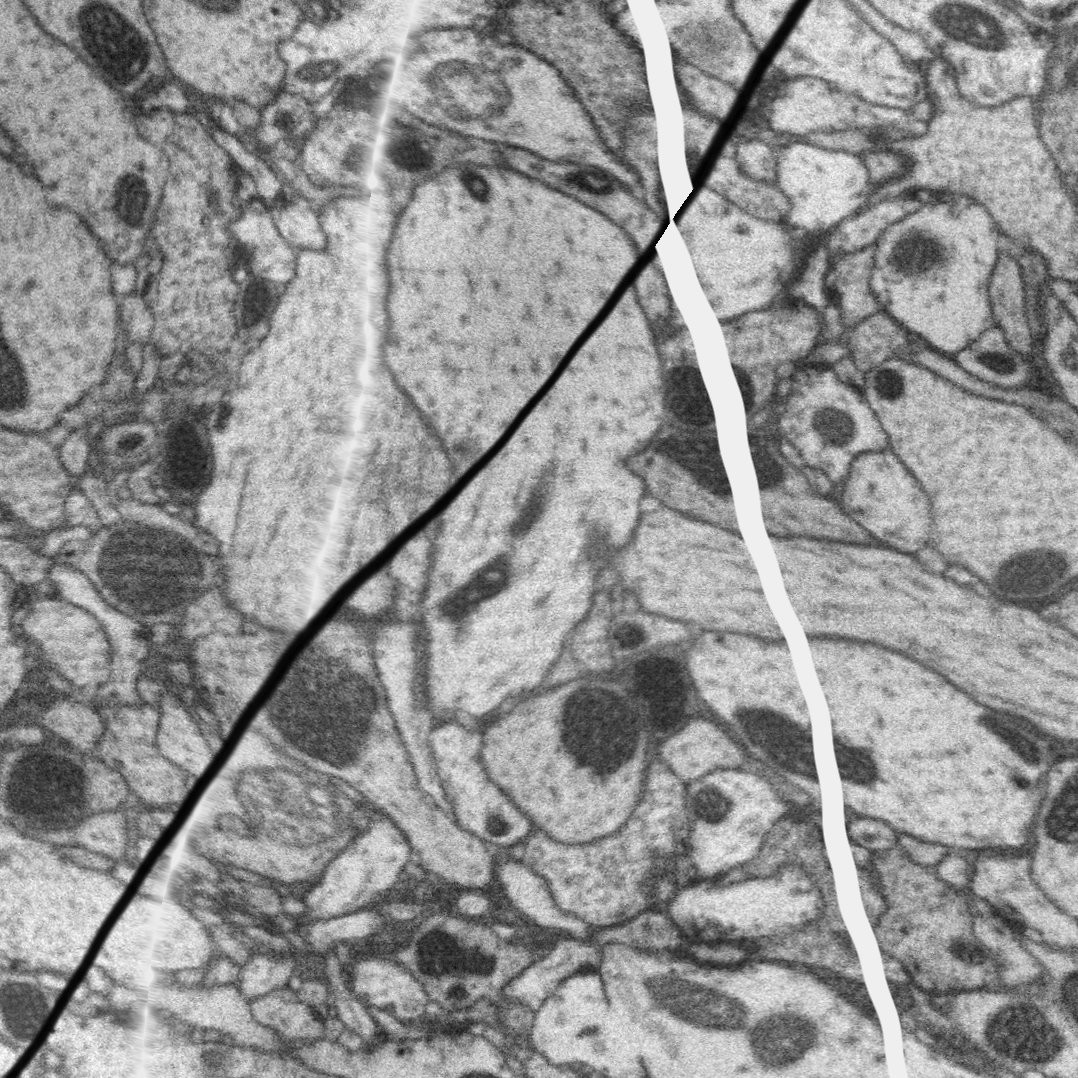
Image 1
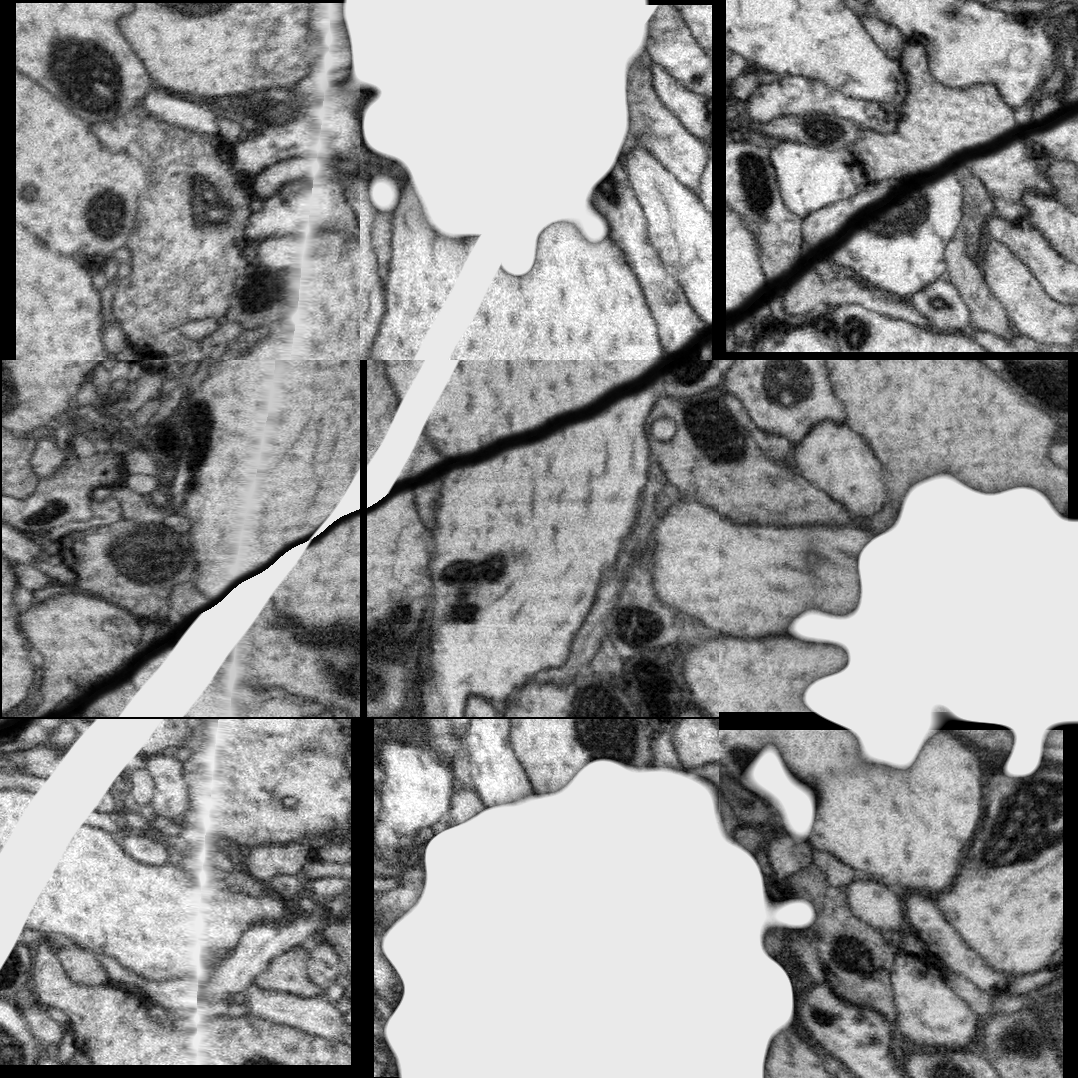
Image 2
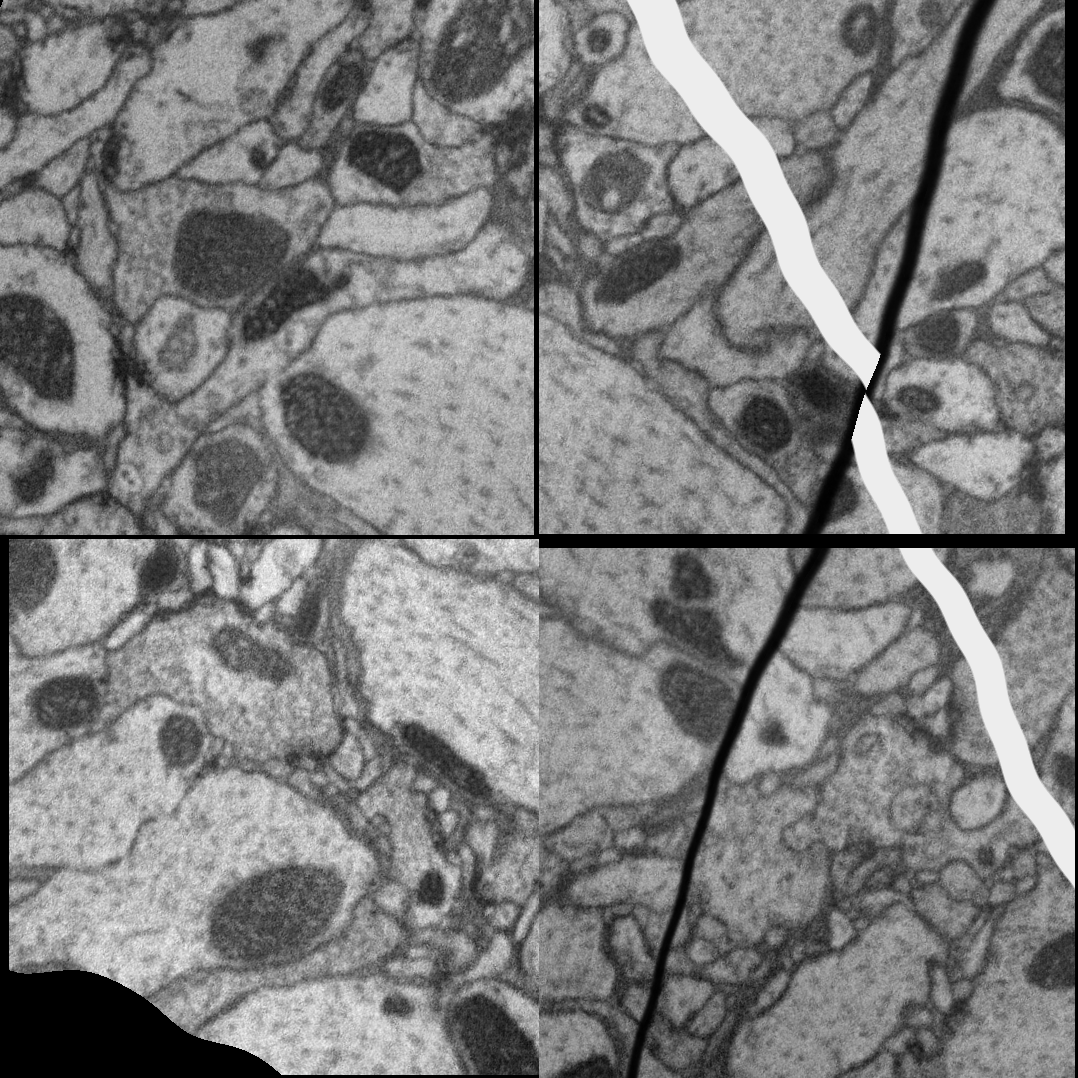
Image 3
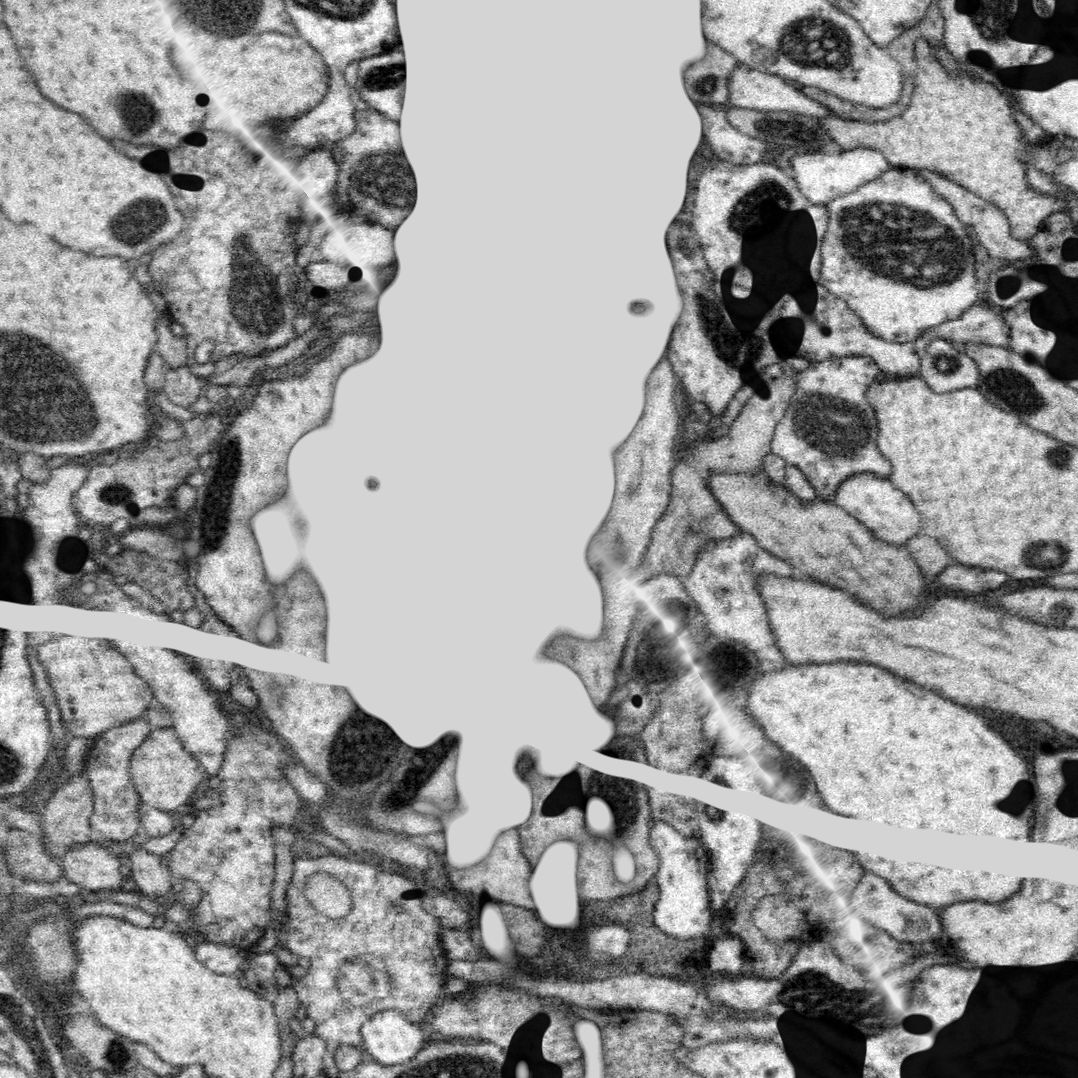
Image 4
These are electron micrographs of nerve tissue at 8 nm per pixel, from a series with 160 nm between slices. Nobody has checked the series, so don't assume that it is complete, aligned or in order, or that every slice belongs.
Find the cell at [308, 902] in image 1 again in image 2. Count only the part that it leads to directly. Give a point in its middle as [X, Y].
[551, 368]

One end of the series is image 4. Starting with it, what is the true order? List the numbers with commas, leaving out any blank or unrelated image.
4, 3, 2, 1

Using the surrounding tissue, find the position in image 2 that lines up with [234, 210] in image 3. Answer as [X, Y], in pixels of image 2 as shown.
[635, 80]

